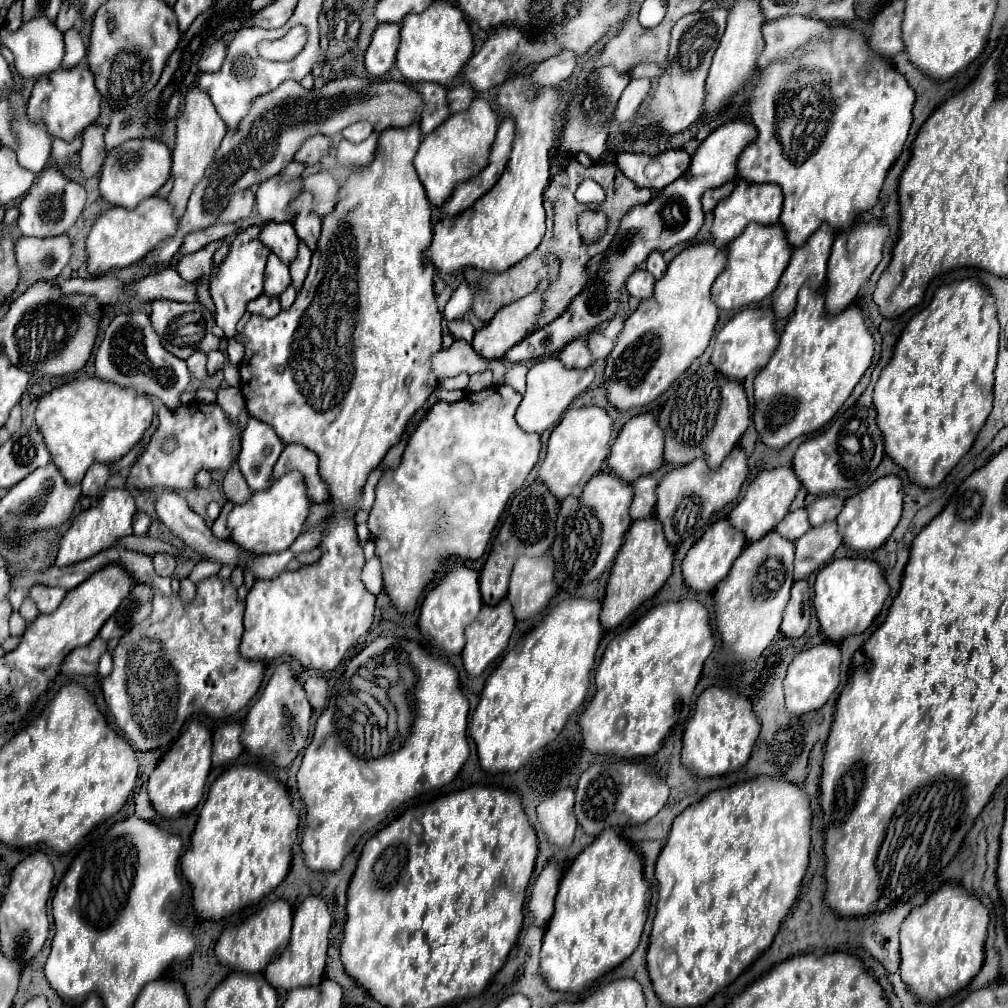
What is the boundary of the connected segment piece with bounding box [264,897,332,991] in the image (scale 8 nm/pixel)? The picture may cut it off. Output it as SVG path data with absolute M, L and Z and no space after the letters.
M308 897L294 913L294 927L292 927L292 951L290 943L280 953L278 959L274 959L264 975L268 983L276 989L292 991L296 987L312 987L318 985L324 979L324 965L326 965L326 951L328 951L328 931L332 927L330 911L322 897Z

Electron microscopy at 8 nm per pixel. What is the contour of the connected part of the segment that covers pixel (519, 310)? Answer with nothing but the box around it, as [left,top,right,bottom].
[474,283,544,359]

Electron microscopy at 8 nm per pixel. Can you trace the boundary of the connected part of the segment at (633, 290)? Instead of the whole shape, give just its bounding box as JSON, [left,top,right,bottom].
[626,269,656,299]

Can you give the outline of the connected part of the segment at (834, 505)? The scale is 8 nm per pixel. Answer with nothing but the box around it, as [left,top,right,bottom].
[806,497,844,527]

